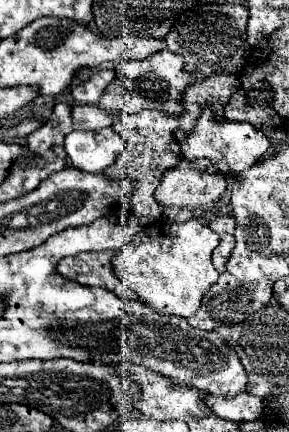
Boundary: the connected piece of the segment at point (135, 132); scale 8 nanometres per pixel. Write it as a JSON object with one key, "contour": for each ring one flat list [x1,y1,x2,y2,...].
{"contour":[[141,110,131,116,117,118,113,124,113,128,125,138,127,146,119,154,119,160,111,168,105,170,105,174,111,176,113,180,121,180,125,176,131,176,135,180,131,208,141,218,143,224,149,224,159,218,159,204,155,204,153,192,155,192,165,168,171,168,181,160,181,148,173,140,173,130,171,128,165,130,165,120,179,120,179,116,165,116,159,110]]}

